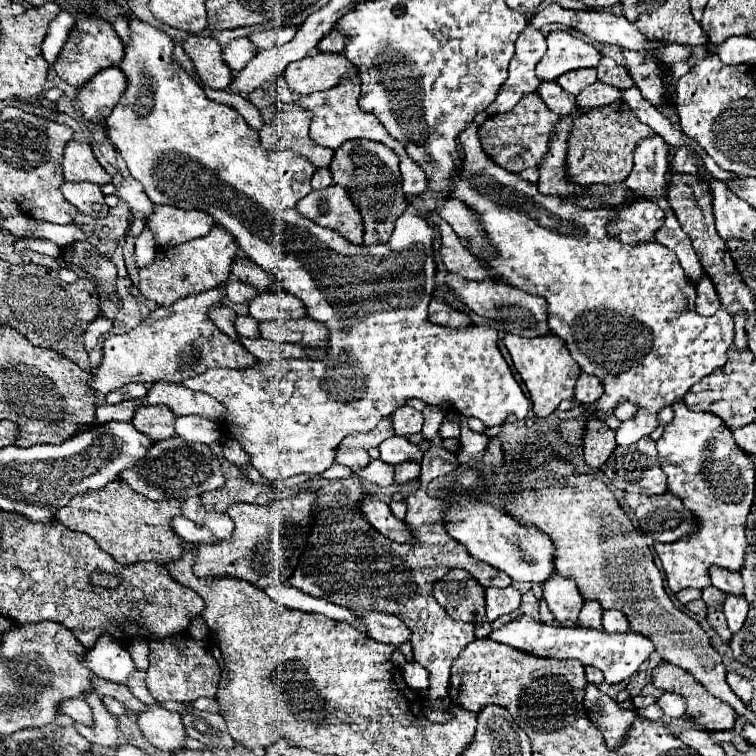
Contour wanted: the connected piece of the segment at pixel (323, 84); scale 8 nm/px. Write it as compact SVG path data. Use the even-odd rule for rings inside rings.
M325 52L305 56L303 60L289 64L285 70L289 88L299 96L333 88L341 78L353 76L357 76L357 68L351 66L351 62L343 54Z

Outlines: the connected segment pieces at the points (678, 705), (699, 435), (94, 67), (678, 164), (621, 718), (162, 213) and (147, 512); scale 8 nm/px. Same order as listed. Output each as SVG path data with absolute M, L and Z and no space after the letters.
M665 692L657 704L661 706L665 716L685 716L685 698L675 692Z
M677 400L673 406L673 420L663 428L663 436L657 440L659 450L659 464L661 470L667 474L667 488L671 494L679 496L683 504L695 512L701 530L699 538L687 538L673 544L661 544L655 542L655 552L665 568L667 584L673 592L679 592L683 588L707 588L709 582L709 566L721 566L727 570L741 570L745 560L745 520L749 514L749 508L753 504L755 496L755 466L753 460L737 446L733 440L731 430L725 426L721 418L709 412L693 412L685 406L683 400Z
M81 18L81 20L77 20L75 28L71 30L69 40L63 46L63 50L57 58L57 62L53 64L53 68L63 82L67 82L75 88L81 88L99 70L119 64L121 58L123 58L123 42L115 34L115 30L111 28L111 24L101 20L101 18Z
M681 146L675 156L673 156L673 162L671 162L671 170L673 172L679 172L679 174L697 174L699 172L699 166L695 164L695 160L691 158L695 154L693 148L689 146Z
M593 684L585 688L585 708L589 718L599 726L609 750L625 744L627 732L637 716L633 710L623 710L615 700L611 700Z
M153 206L151 216L145 220L159 246L179 246L183 242L201 238L213 228L209 214L199 210L181 210L173 206Z
M109 482L101 490L77 494L67 506L57 510L57 518L67 528L89 534L99 548L119 564L135 564L141 560L165 564L181 558L181 538L177 538L169 526L173 514L181 514L181 500L153 502L143 494L137 494L125 482Z

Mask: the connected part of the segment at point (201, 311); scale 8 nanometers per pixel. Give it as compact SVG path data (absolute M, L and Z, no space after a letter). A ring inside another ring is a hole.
M213 288L195 296L185 296L171 306L155 308L147 320L137 328L119 334L107 336L103 342L103 360L93 372L89 386L95 392L109 394L129 382L153 384L159 380L179 384L185 378L203 374L207 368L247 368L257 360L249 354L237 340L225 336L213 322L209 322L207 310L219 306L225 296L225 288Z

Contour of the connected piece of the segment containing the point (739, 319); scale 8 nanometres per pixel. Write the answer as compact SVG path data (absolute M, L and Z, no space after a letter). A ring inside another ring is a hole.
M735 314L735 346L739 350L747 350L747 334L745 334L745 316L743 314Z

